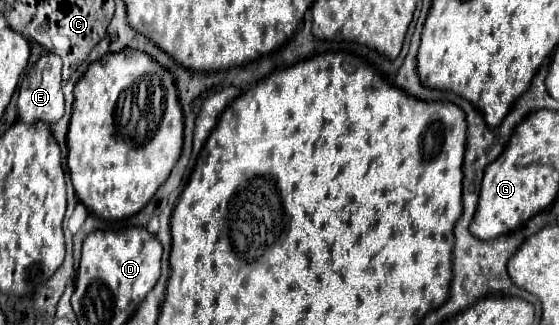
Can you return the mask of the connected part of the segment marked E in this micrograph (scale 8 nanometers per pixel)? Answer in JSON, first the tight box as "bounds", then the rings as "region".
{"bounds":[17,53,63,123],"region":[[[49,53],[39,57],[39,61],[21,81],[17,97],[19,119],[23,123],[55,123],[61,119],[63,107],[61,59]]]}

